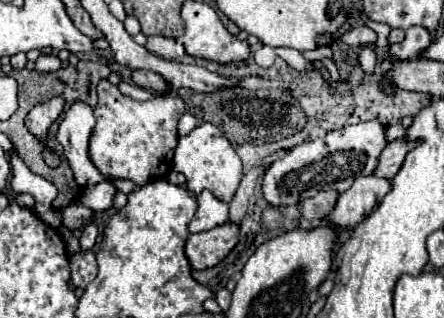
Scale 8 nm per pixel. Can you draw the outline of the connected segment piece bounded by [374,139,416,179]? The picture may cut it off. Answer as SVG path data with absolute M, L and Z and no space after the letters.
M398 139L394 143L388 143L384 147L384 153L380 153L380 161L378 161L378 167L376 167L374 175L376 177L382 177L382 179L392 179L398 173L398 169L402 167L402 161L404 161L406 153L412 147L416 147L416 143L414 141L406 143L404 139Z

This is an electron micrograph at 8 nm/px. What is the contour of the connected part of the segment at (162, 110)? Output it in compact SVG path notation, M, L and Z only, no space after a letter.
M108 79L98 83L96 125L90 137L90 159L108 179L130 179L136 185L158 181L172 171L172 157L178 141L178 119L186 105L180 97L156 95L150 101L136 101L124 95Z

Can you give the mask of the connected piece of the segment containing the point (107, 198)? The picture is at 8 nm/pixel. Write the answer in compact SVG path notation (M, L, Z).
M104 181L104 183L98 183L94 187L86 187L80 201L84 203L84 207L88 207L92 211L104 211L104 209L112 207L114 193L116 193L116 189L112 187L112 183Z

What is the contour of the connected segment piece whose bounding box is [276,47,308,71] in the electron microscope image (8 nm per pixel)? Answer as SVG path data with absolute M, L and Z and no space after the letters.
M278 47L276 49L276 55L280 57L280 59L284 59L290 67L294 67L294 69L298 69L298 71L302 71L302 69L306 69L306 65L308 65L308 61L300 55L300 51L296 51L296 49L288 49L288 47Z

